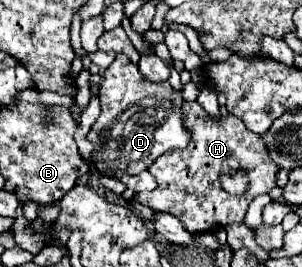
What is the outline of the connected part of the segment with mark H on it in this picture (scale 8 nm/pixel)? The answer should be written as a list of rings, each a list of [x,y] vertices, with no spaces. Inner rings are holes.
[[[183,102],[183,120],[193,132],[189,146],[185,150],[173,150],[159,156],[149,166],[149,172],[155,176],[159,186],[153,192],[137,194],[135,200],[153,208],[155,212],[173,214],[191,234],[209,230],[217,232],[227,224],[243,222],[249,202],[257,194],[269,192],[277,182],[279,168],[265,152],[265,142],[255,132],[249,132],[243,120],[237,120],[237,116],[227,114],[213,118],[199,102]],[[239,168],[247,170],[249,174],[249,190],[245,196],[231,196],[221,188],[219,174],[235,172]]]

